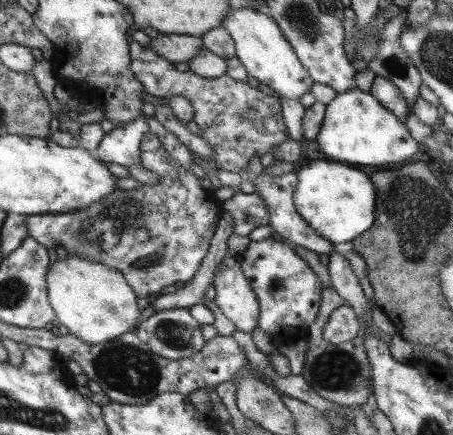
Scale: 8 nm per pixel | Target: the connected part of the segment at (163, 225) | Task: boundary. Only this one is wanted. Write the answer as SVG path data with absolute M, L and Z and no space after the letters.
M150 132L144 134L138 144L138 150L139 164L158 175L156 184L140 183L137 188L131 190L114 189L112 193L104 195L102 199L80 211L29 215L26 218L26 231L28 237L32 237L31 239L46 249L55 250L56 246L59 246L66 250L67 254L76 254L85 260L118 270L137 298L147 298L150 294L159 295L166 285L182 285L194 277L200 261L208 252L222 209L213 193L202 189L200 186L202 181L190 171L184 171L184 167L180 167L180 163L176 163L164 151L156 134Z

